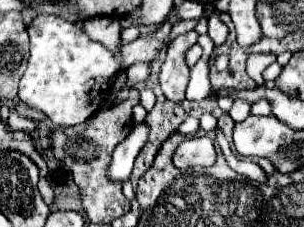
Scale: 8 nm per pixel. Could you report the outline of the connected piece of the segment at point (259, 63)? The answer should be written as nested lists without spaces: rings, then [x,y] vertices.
[[[252,54],[248,57],[246,62],[246,70],[249,71],[249,75],[255,79],[257,85],[263,85],[263,69],[267,65],[271,65],[275,61],[275,55],[273,54]]]

